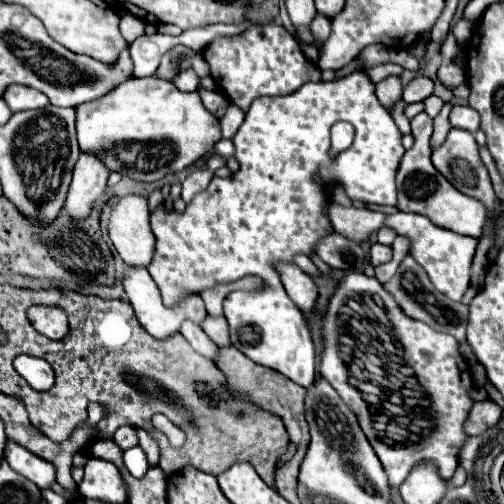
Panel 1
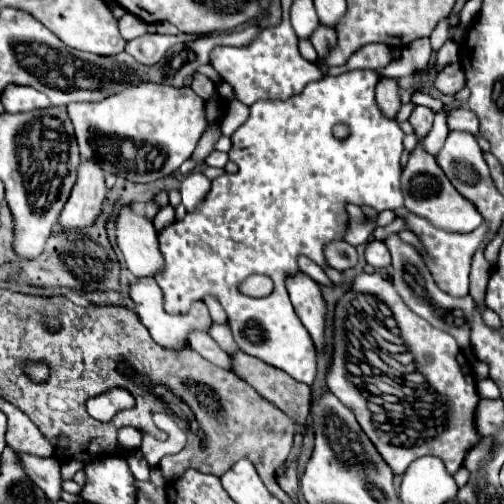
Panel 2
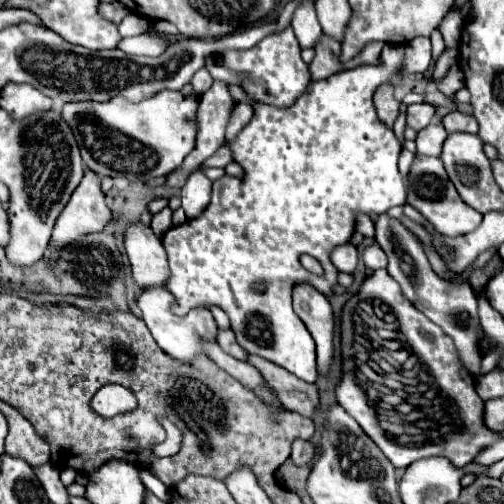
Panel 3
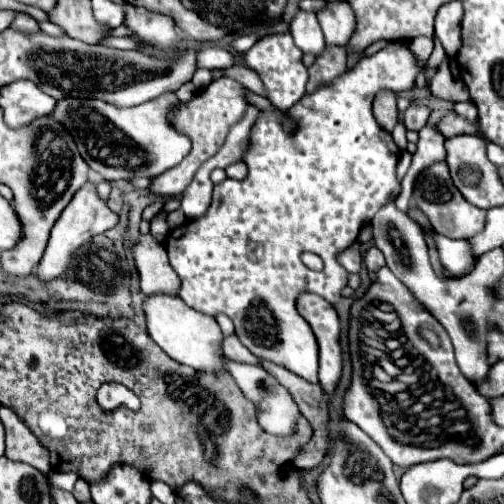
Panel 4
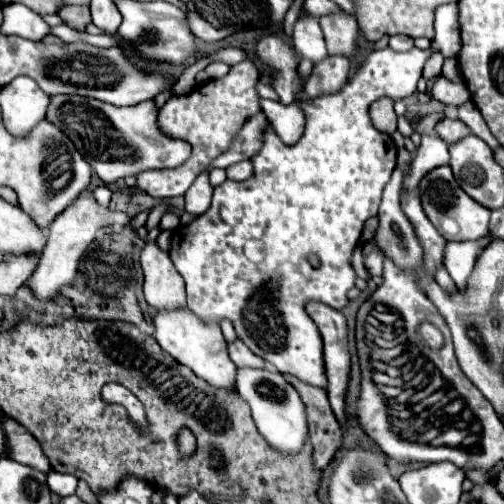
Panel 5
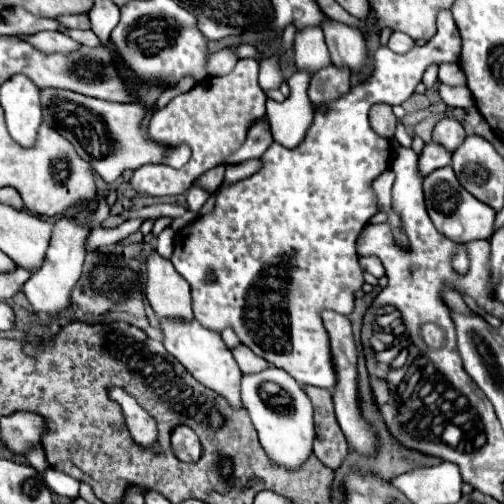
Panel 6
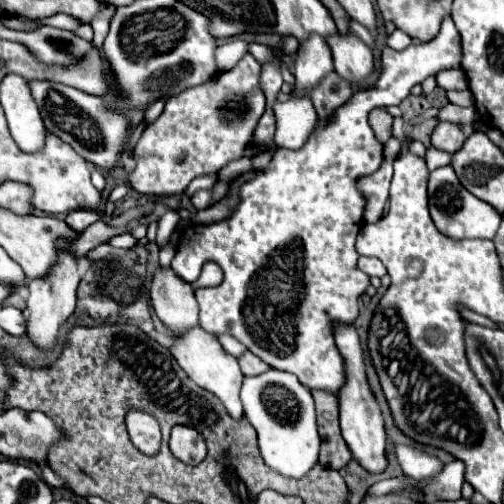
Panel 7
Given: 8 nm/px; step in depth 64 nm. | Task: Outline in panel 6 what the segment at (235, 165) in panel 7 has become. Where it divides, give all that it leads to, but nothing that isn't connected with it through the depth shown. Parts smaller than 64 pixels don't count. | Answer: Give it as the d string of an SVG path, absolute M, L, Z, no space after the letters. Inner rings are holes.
M260 120L260 122L254 124L252 130L248 130L248 140L244 142L244 146L242 146L238 152L234 152L234 154L226 160L226 164L244 162L244 160L248 160L248 158L262 158L262 154L268 150L268 146L270 146L272 142L274 142L274 140L272 140L270 130L264 128L264 126L262 126L262 120Z

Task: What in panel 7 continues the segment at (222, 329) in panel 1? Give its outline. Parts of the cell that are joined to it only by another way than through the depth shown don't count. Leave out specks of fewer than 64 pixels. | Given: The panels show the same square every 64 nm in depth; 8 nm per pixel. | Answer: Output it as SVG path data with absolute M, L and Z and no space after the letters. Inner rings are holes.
M246 350L246 354L238 362L240 362L240 368L242 368L244 376L258 376L258 374L270 370L270 366L266 362L262 362L258 356L254 356L248 350Z

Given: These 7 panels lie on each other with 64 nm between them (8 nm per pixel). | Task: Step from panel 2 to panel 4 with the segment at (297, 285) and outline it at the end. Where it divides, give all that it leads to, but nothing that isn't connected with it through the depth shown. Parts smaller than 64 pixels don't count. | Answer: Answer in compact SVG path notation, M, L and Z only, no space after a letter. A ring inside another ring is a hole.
M300 294L298 312L312 326L320 346L320 386L328 398L342 376L342 348L340 348L340 318L332 304L316 294Z

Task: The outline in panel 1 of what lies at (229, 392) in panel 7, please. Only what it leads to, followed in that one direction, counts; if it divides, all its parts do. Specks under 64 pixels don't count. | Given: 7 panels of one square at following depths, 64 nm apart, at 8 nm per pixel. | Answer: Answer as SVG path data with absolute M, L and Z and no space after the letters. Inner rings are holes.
M128 268L128 272L124 274L124 290L126 290L126 296L136 312L136 318L138 322L146 328L146 332L150 336L154 336L156 340L168 340L172 338L174 334L180 332L180 324L184 320L192 320L194 324L200 324L200 320L204 320L204 316L208 316L206 308L204 308L204 302L200 296L188 296L180 306L176 308L166 308L162 304L162 296L160 296L160 290L156 286L156 282L152 280L152 276L148 274L148 270L144 268Z

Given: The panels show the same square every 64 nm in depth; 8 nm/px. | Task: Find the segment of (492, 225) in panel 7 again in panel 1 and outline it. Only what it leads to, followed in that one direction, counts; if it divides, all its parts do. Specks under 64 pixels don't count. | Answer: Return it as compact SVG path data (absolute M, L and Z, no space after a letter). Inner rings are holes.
M426 112L416 114L412 120L412 136L414 136L414 146L410 150L406 150L402 162L400 162L400 170L396 176L396 186L398 186L398 208L402 212L416 212L422 214L426 218L430 218L436 226L452 230L456 234L464 234L464 236L482 236L482 228L486 222L486 208L482 206L482 202L464 196L462 192L458 192L432 164L430 156L430 136L432 136L432 118Z

